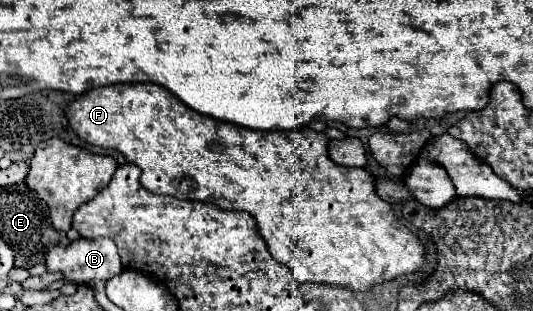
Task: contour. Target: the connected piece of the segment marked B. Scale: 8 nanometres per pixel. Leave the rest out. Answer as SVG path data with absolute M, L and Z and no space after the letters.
M77 239L73 243L69 243L67 247L55 245L49 253L47 253L47 271L57 273L61 271L65 275L65 279L75 281L75 283L87 283L87 281L109 281L113 275L121 273L121 259L117 255L117 247L113 243L113 239Z

